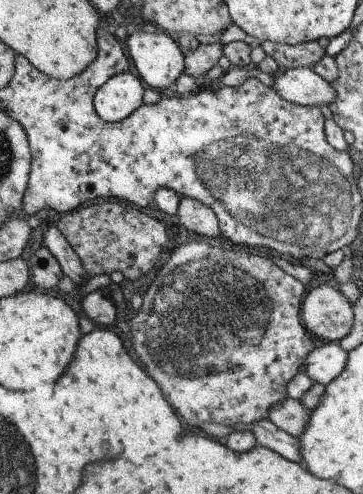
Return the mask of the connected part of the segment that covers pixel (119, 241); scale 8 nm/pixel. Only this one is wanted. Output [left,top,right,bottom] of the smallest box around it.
[57,201,174,279]

